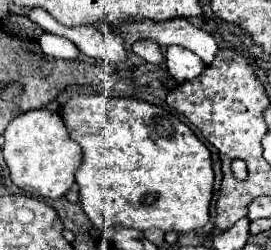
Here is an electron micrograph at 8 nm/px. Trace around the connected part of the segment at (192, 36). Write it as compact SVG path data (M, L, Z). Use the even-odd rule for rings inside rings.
M138 19L130 25L124 25L116 29L118 35L124 37L126 45L132 45L138 39L152 39L160 47L168 45L182 45L196 53L206 65L212 63L214 55L218 53L218 43L216 39L202 29L196 29L190 21L186 19L172 19L164 23L154 23L148 19Z

